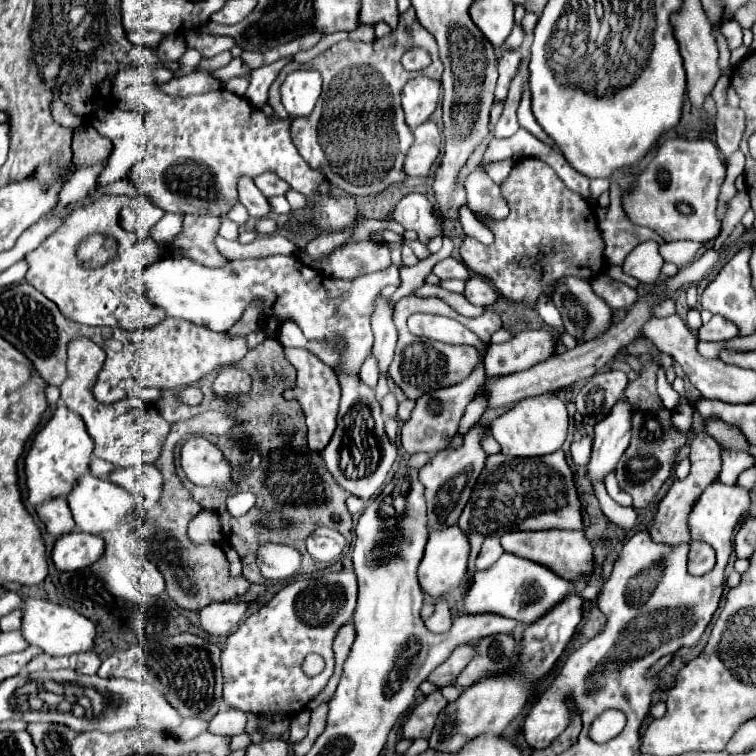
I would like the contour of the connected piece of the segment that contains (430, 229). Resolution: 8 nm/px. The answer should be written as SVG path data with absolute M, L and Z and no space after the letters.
M408 193L402 197L392 213L392 219L398 221L404 229L416 231L418 241L424 245L434 237L443 236L442 220L422 193Z

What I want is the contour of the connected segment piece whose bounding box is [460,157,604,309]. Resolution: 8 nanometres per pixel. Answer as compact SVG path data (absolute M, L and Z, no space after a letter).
M536 157L520 159L514 165L512 173L500 183L500 189L502 189L502 197L506 199L506 203L510 207L510 215L504 221L488 221L488 217L476 217L484 227L498 231L496 243L486 247L466 235L460 245L462 263L472 273L486 277L502 297L506 297L510 301L522 301L522 303L530 305L532 309L536 309L536 303L542 295L552 297L556 283L564 277L580 277L586 281L594 279L596 265L598 265L598 269L604 267L604 239L600 237L594 211L592 211L590 203L584 201L584 197L570 191L556 177L556 171L550 165L544 165L544 161L540 161Z

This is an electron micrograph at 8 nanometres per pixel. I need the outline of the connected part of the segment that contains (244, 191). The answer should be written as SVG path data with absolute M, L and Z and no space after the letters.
M242 177L240 183L238 183L238 199L240 199L240 203L248 209L250 217L260 219L260 217L270 215L270 211L272 211L270 205L268 205L268 199L266 199L266 197L262 195L262 191L254 185L254 181L248 179L248 177Z

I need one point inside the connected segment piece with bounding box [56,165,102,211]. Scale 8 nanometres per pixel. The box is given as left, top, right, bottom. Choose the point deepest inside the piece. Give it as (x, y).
(82, 182)

